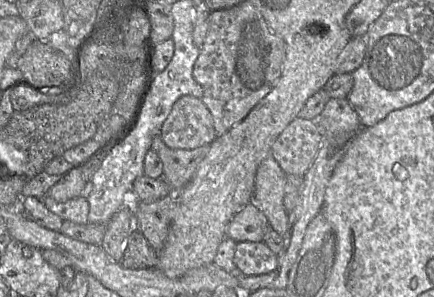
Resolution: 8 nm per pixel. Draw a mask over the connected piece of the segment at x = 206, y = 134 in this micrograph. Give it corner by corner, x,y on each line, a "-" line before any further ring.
182,96
174,103
161,129
162,141
174,150
210,145
216,137
212,115
202,100
193,96

